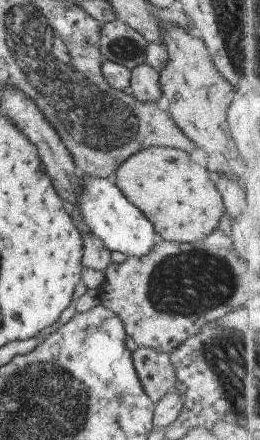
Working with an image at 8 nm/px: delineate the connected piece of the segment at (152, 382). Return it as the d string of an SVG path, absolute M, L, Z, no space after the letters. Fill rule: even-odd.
M137 347L132 352L132 363L143 392L156 405L175 382L168 351L157 352L152 348Z

